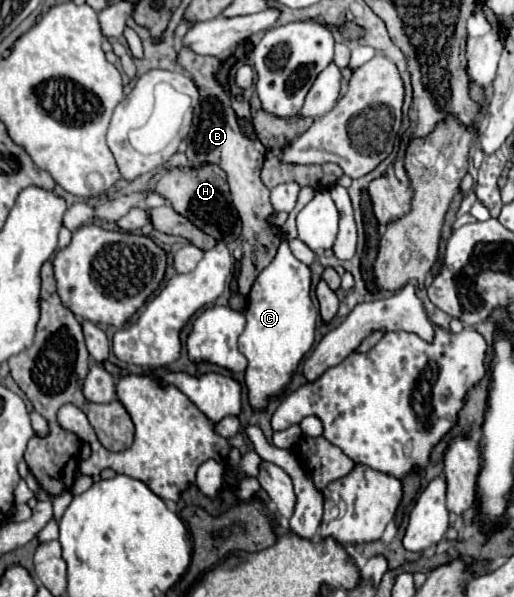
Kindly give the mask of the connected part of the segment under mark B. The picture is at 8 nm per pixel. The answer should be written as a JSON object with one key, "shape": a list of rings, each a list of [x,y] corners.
{"shape":[[[183,48],[181,52],[177,52],[175,62],[191,74],[199,90],[199,106],[201,106],[199,114],[195,114],[193,118],[191,132],[187,136],[187,150],[185,150],[187,168],[197,168],[201,164],[215,164],[227,174],[233,206],[237,208],[239,218],[243,222],[243,260],[241,260],[241,274],[239,274],[239,292],[247,296],[259,270],[263,270],[263,266],[267,266],[275,258],[275,250],[283,240],[281,230],[271,228],[271,224],[267,222],[269,214],[273,214],[275,210],[271,210],[269,188],[263,186],[259,178],[259,168],[265,162],[267,150],[259,140],[249,140],[243,136],[237,124],[237,116],[231,110],[229,96],[225,94],[221,84],[215,80],[215,72],[221,64],[219,58],[191,54],[191,50]]]}

